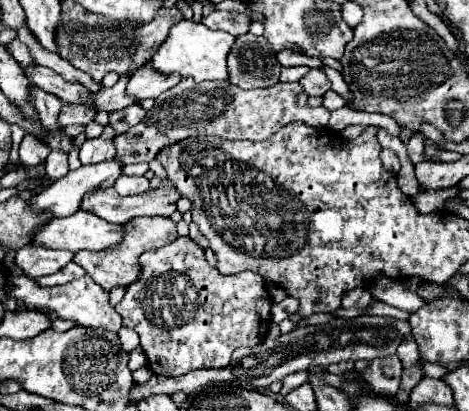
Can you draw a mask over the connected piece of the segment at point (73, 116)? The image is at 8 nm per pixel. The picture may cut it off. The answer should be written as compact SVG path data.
M64 105L62 107L62 125L88 125L96 117L94 109L86 109L84 105Z

